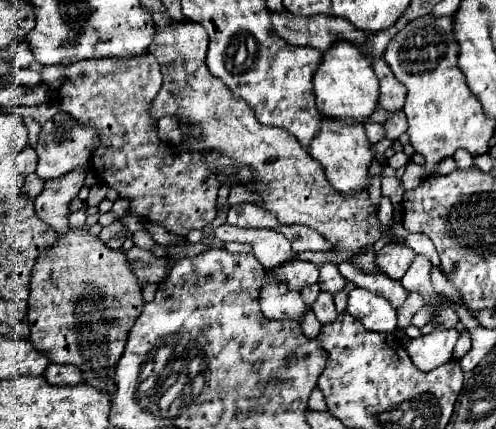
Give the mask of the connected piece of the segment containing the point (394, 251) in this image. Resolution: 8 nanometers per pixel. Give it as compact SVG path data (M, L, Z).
M387 244L377 252L377 268L393 280L401 280L403 272L411 266L415 252L405 244Z

